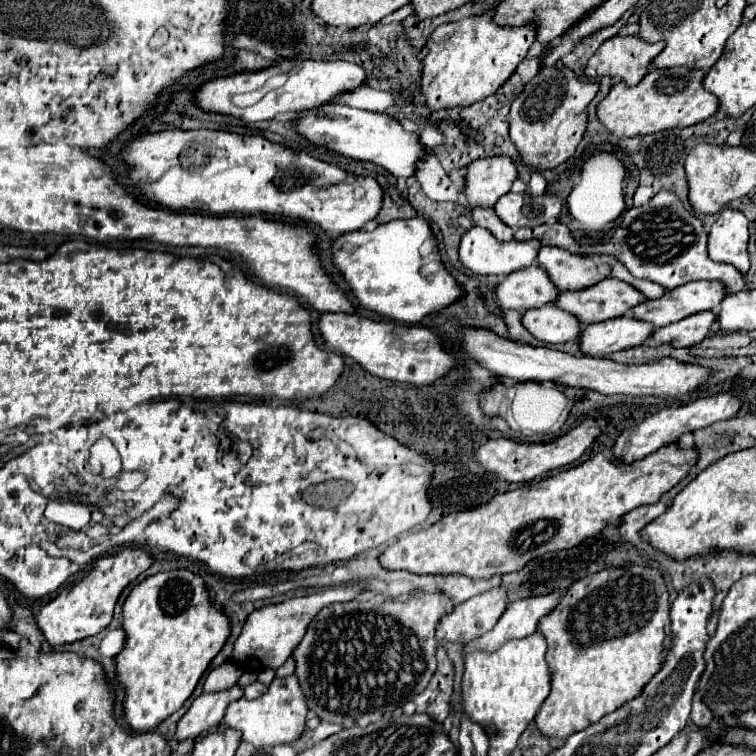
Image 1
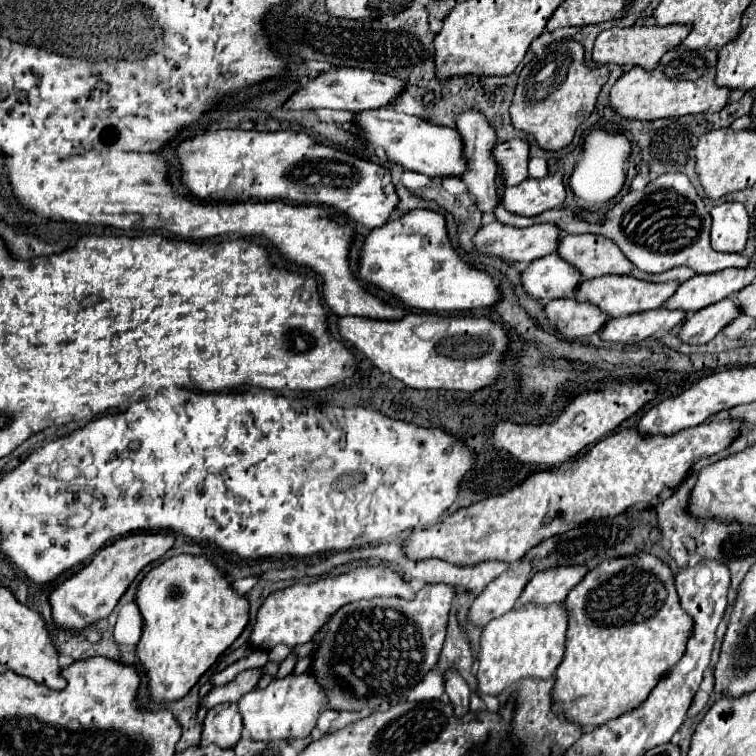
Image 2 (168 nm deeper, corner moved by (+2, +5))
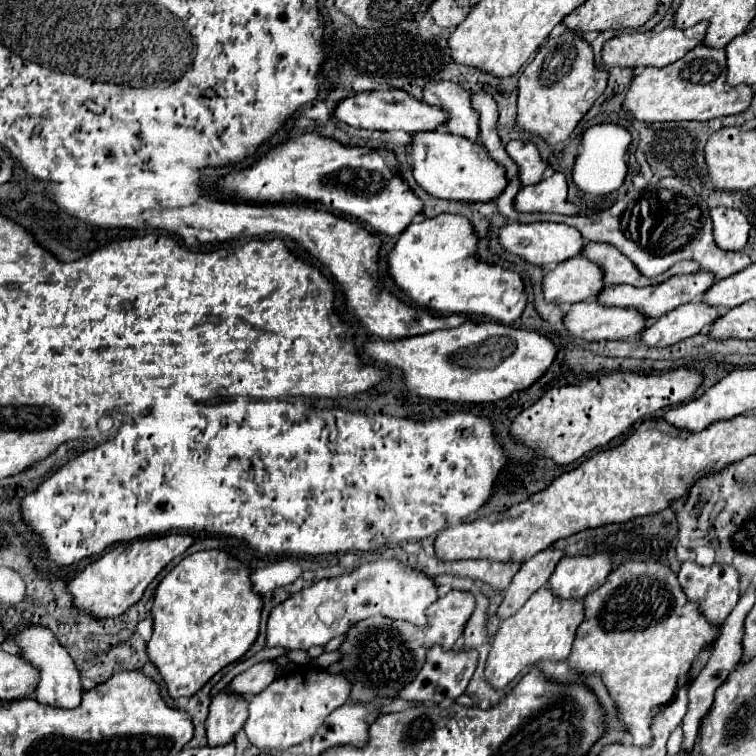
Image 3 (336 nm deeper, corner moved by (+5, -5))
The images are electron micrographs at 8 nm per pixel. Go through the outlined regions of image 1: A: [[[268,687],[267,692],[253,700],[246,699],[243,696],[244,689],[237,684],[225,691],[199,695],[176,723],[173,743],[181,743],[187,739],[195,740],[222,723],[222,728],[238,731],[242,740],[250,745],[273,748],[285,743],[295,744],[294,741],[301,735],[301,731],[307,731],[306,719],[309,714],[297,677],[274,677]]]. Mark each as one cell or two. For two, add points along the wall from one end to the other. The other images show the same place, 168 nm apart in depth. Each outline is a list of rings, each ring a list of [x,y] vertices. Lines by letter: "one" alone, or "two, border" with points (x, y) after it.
A: two, border (243, 697), (236, 698), (226, 707), (222, 722)

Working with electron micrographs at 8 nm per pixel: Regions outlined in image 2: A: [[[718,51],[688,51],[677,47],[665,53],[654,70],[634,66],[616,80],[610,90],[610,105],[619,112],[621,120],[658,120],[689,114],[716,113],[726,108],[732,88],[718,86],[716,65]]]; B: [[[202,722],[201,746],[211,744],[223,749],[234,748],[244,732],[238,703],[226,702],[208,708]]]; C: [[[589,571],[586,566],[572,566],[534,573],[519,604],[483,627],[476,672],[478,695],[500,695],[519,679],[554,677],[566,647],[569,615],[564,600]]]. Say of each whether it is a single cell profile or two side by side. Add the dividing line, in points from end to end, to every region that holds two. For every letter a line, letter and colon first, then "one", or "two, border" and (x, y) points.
A: one
B: one
C: two, border (563, 601), (559, 600), (549, 604), (537, 602), (519, 604)

